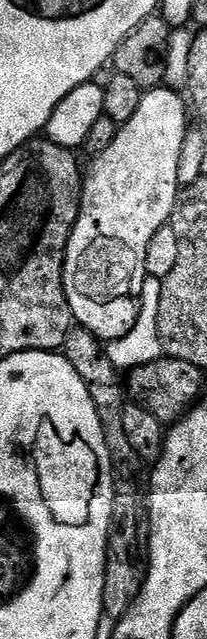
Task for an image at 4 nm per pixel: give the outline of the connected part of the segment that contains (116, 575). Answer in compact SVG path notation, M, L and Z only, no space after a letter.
M74 326L67 334L63 354L71 366L75 366L75 374L83 378L87 390L91 394L91 402L95 402L95 410L103 426L103 438L109 447L109 457L113 463L113 528L109 531L109 549L105 559L105 581L103 582L104 615L116 622L131 610L133 603L145 585L149 573L149 497L147 495L147 468L142 464L139 454L131 450L127 442L127 433L123 431L123 410L127 403L127 392L123 387L123 376L119 369L113 365L111 358L107 358L105 344L95 335L83 327Z

